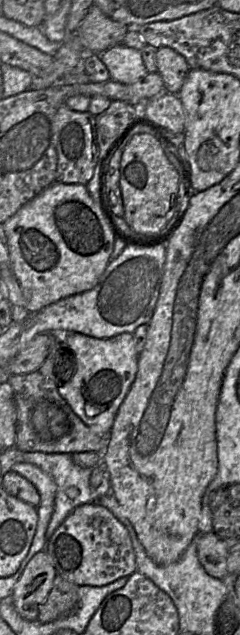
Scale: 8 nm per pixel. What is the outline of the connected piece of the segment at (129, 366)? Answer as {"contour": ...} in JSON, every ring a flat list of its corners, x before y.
{"contour":[[77,332,54,334,73,360,73,372,67,381,60,378,59,394,73,412,96,432,109,434,118,409,134,382,139,353,132,333,111,338,94,338]]}

